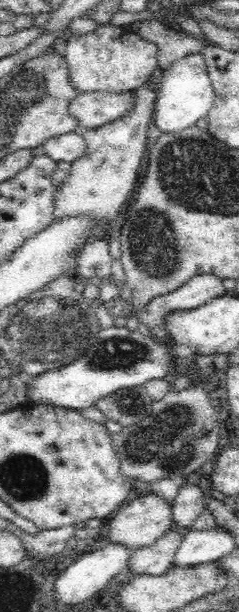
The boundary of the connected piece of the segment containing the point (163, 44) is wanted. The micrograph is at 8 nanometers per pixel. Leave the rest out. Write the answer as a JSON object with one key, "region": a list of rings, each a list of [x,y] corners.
{"region":[[[155,17],[135,20],[119,27],[121,30],[131,30],[131,33],[147,42],[155,43],[159,48],[158,64],[162,69],[189,52],[201,52],[201,40],[191,37],[188,33],[172,30]]]}

